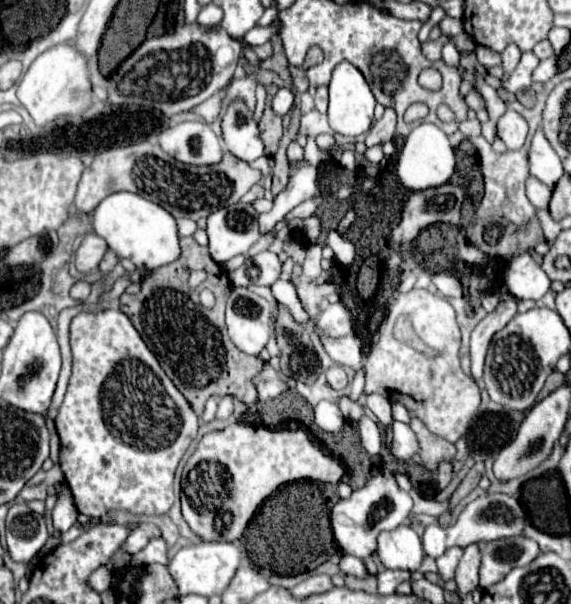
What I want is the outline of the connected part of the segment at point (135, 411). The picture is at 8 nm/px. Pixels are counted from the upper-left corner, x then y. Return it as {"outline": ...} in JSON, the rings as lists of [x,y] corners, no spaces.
{"outline":[[[120,309],[78,313],[70,323],[72,377],[56,415],[60,467],[80,513],[106,517],[110,511],[166,515],[174,503],[174,471],[198,433],[198,417],[184,395],[162,371],[154,353]]]}

